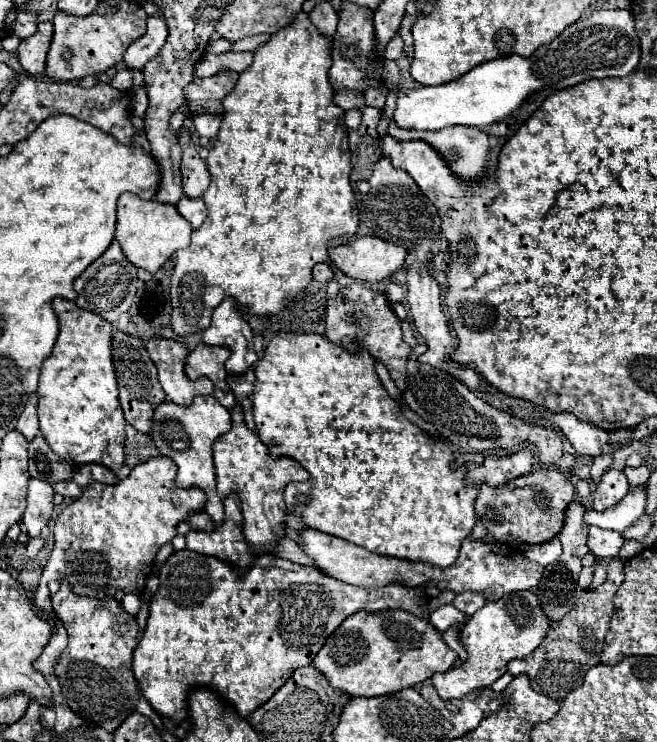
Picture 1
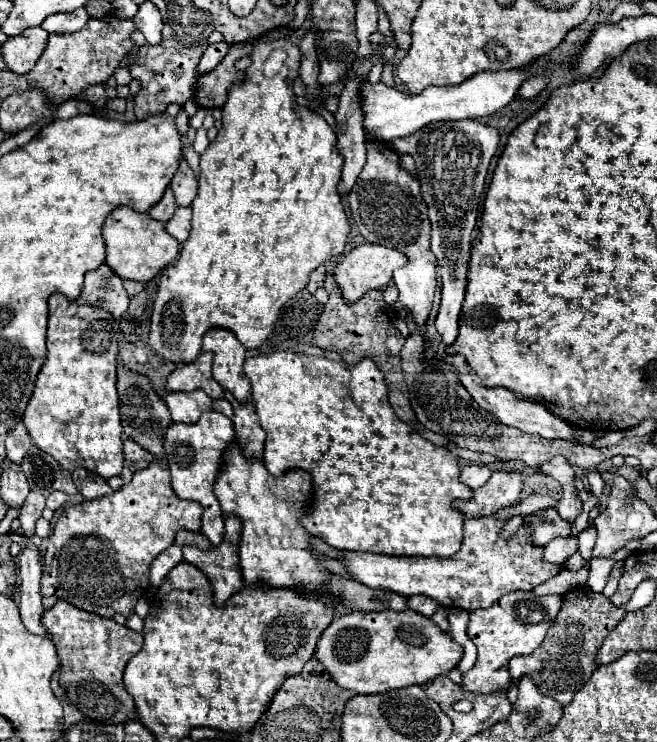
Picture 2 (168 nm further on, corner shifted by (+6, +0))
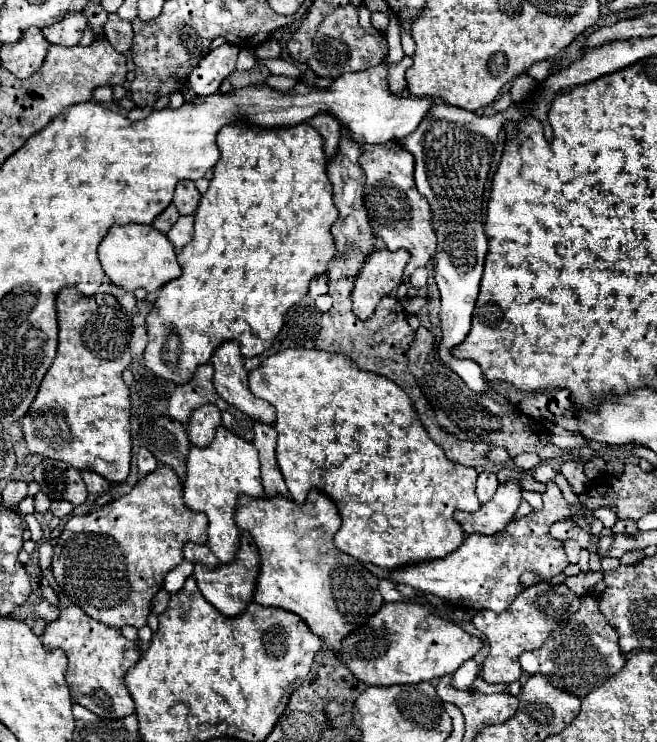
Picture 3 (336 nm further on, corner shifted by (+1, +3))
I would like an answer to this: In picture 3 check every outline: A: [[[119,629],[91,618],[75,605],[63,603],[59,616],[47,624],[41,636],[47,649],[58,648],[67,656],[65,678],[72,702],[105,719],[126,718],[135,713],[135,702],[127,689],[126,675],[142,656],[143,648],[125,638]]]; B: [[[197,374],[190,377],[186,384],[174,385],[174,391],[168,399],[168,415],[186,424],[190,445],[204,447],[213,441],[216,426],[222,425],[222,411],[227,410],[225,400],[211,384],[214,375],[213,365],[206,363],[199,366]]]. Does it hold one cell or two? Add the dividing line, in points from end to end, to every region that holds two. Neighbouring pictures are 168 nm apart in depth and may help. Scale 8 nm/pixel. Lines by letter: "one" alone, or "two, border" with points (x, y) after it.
A: one
B: two, border (221, 411), (213, 403), (202, 403), (189, 414), (186, 423)

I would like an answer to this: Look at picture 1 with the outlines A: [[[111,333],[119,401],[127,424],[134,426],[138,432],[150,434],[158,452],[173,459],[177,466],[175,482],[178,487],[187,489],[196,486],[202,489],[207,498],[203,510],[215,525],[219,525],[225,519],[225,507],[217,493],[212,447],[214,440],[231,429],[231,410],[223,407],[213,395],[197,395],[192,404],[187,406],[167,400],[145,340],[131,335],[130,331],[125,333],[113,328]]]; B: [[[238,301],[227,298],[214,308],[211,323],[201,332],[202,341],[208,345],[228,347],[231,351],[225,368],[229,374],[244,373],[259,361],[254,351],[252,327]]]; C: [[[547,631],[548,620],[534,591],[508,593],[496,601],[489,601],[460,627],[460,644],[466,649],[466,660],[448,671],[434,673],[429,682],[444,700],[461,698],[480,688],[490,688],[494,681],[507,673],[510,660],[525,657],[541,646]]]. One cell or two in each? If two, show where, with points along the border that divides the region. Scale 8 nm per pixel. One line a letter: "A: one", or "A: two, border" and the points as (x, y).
A: two, border (166, 400), (160, 402), (153, 409), (149, 433)
B: one
C: one

